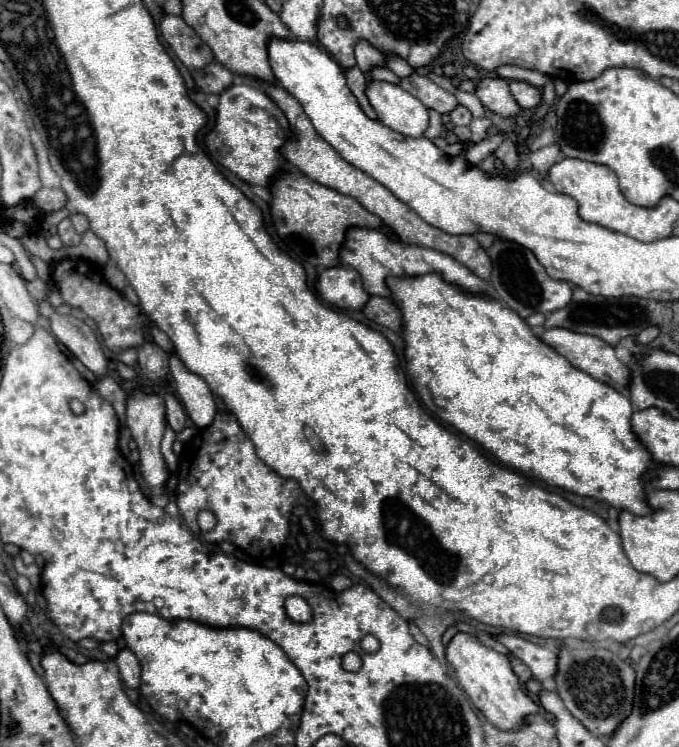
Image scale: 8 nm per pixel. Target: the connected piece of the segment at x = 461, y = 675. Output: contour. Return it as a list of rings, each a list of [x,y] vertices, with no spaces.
[[[458,632],[458,634],[452,638],[452,642],[448,644],[448,648],[446,648],[446,658],[448,658],[448,662],[452,664],[452,668],[454,668],[454,672],[456,672],[456,678],[458,678],[460,688],[470,696],[472,704],[474,704],[474,706],[486,716],[486,720],[488,720],[490,724],[494,724],[496,728],[500,728],[500,730],[520,730],[520,728],[526,724],[526,716],[538,714],[540,704],[534,702],[534,700],[526,694],[524,684],[520,684],[518,676],[514,674],[514,670],[512,670],[512,666],[510,666],[510,660],[508,660],[504,654],[498,654],[498,652],[494,652],[492,648],[480,644],[478,638],[470,636],[470,634],[464,634],[464,632]]]

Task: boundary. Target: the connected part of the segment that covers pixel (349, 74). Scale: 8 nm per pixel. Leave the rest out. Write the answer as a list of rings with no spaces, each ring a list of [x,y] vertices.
[[[354,66],[352,70],[346,70],[346,80],[348,80],[348,86],[350,86],[352,94],[358,98],[362,110],[364,110],[370,118],[376,118],[376,112],[374,112],[372,104],[370,104],[368,98],[366,98],[366,84],[368,84],[366,74],[364,74],[360,68]]]

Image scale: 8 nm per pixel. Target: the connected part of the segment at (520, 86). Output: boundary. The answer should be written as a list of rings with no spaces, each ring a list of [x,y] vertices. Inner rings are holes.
[[[512,80],[510,82],[510,90],[512,90],[512,96],[516,98],[516,102],[524,108],[524,110],[534,110],[540,102],[542,102],[542,90],[528,84],[528,82],[518,82],[518,80]]]

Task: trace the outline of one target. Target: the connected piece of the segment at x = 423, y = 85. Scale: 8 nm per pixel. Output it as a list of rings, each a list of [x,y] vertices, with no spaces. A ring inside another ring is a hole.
[[[412,74],[410,78],[404,78],[400,86],[402,86],[406,92],[414,94],[426,108],[434,108],[434,110],[440,112],[440,114],[450,114],[450,112],[458,106],[456,96],[450,94],[448,90],[436,86],[430,78]]]

